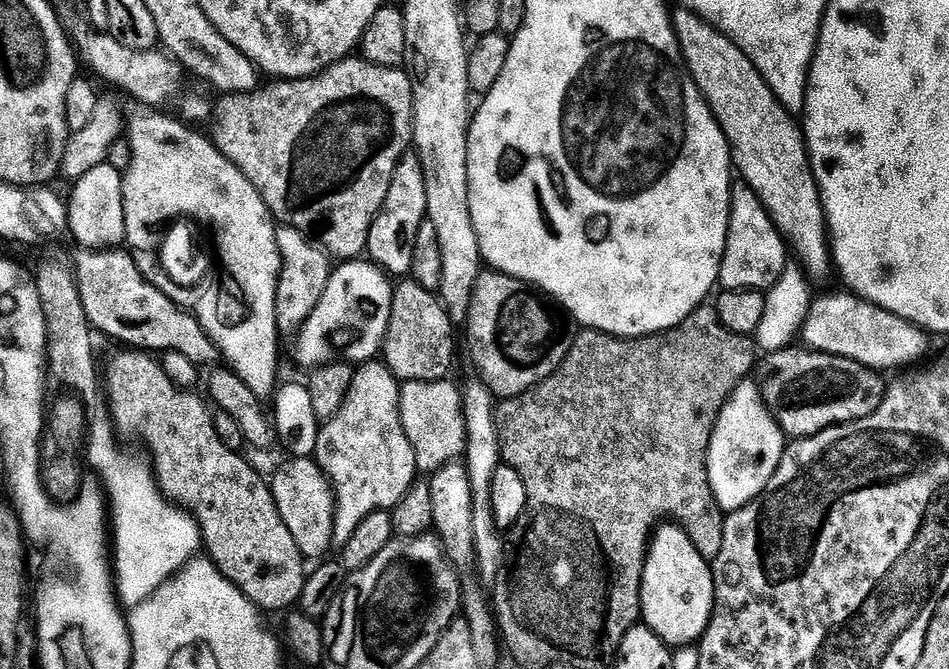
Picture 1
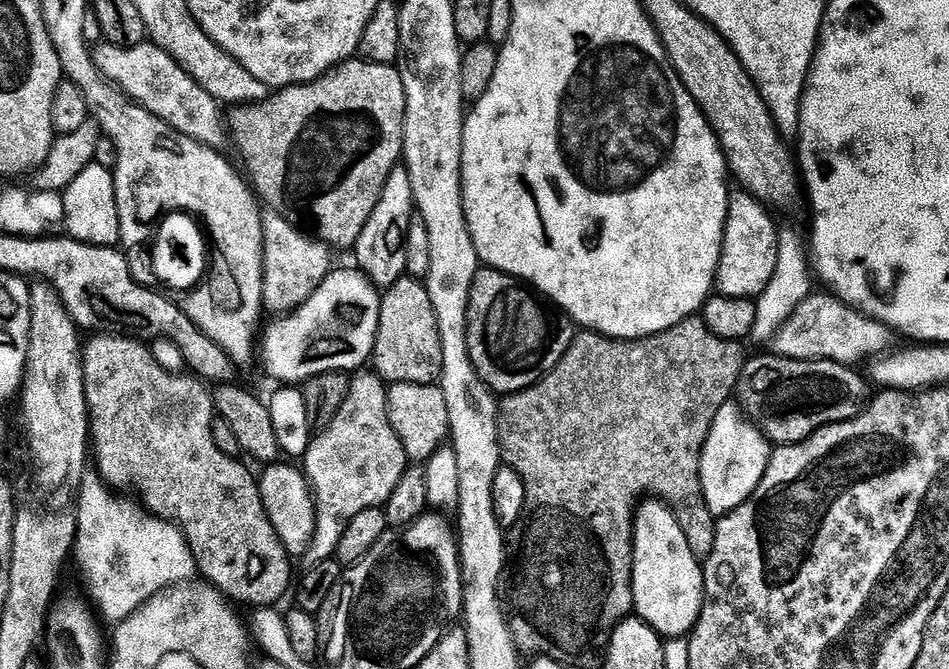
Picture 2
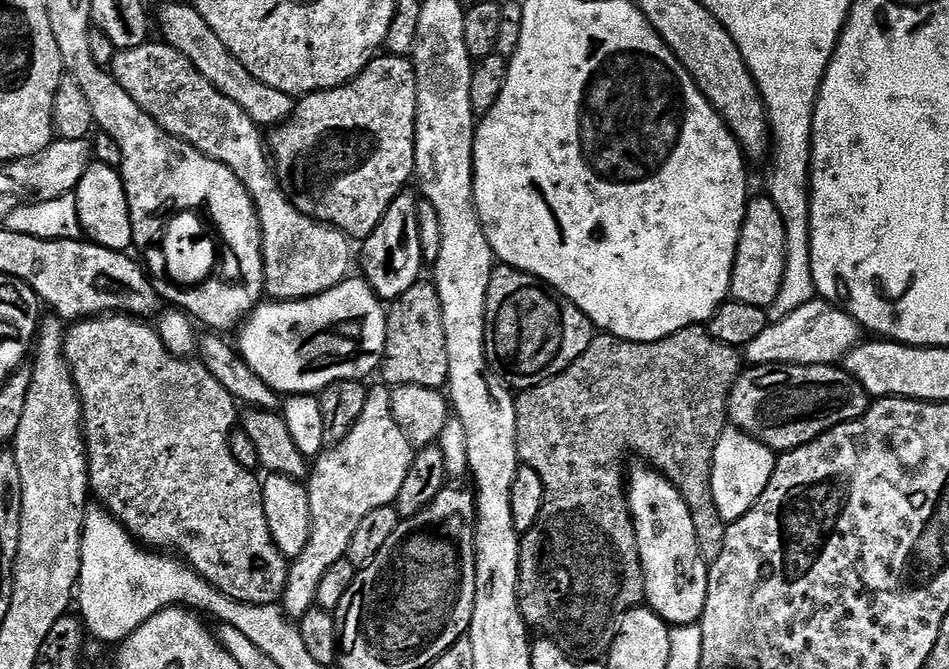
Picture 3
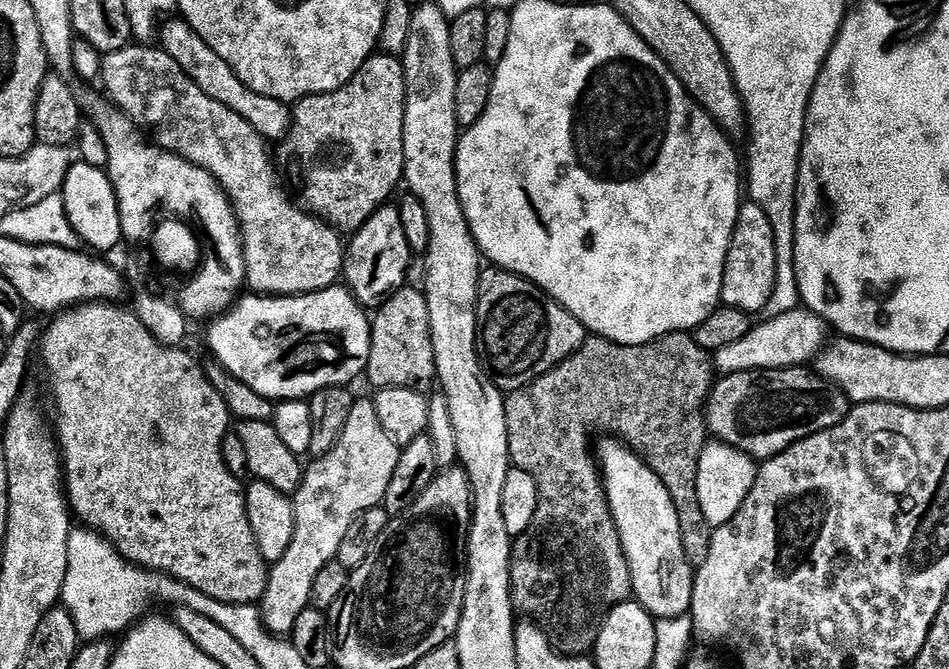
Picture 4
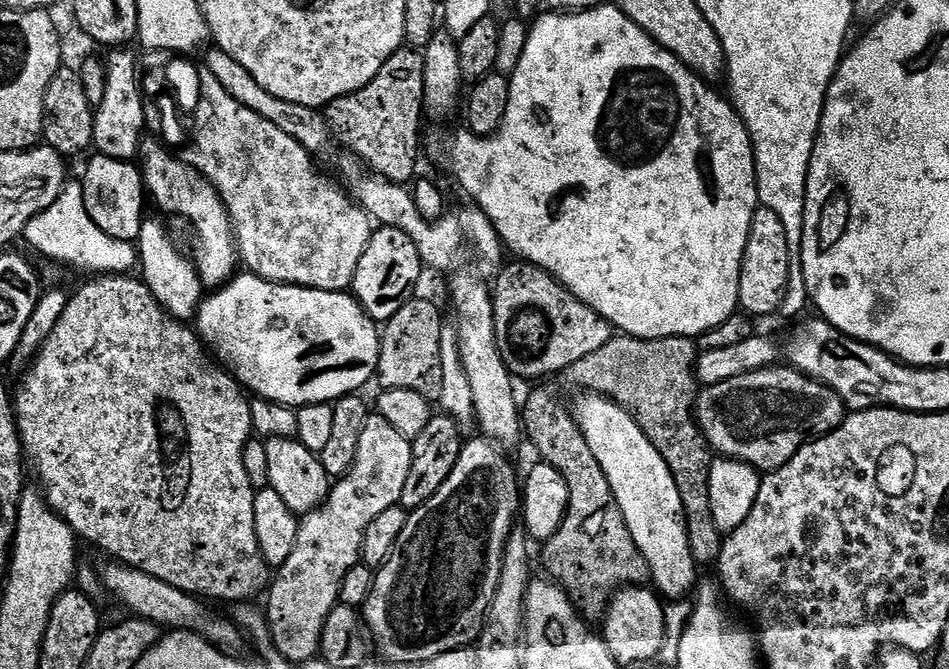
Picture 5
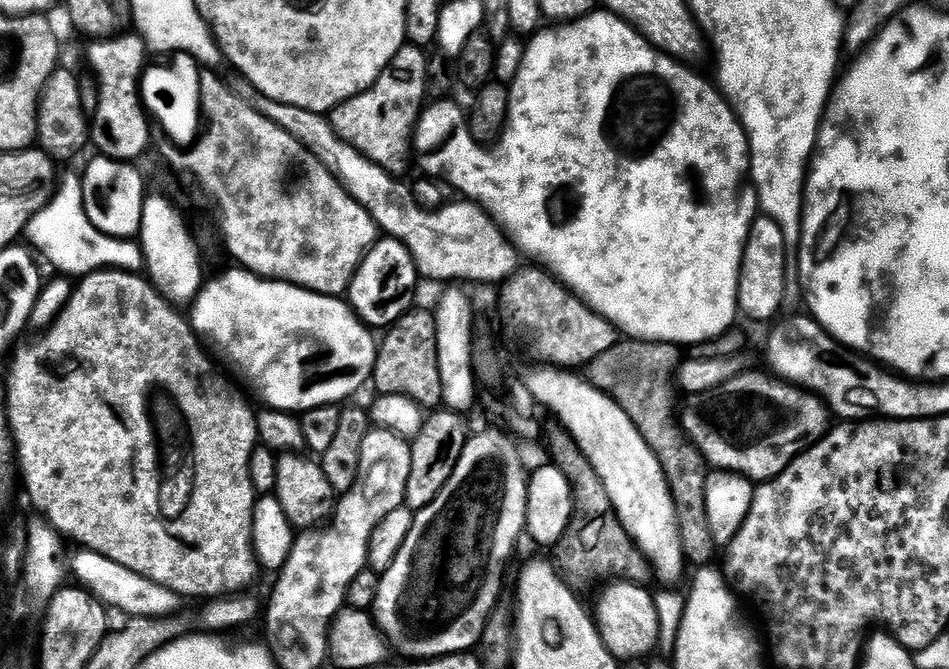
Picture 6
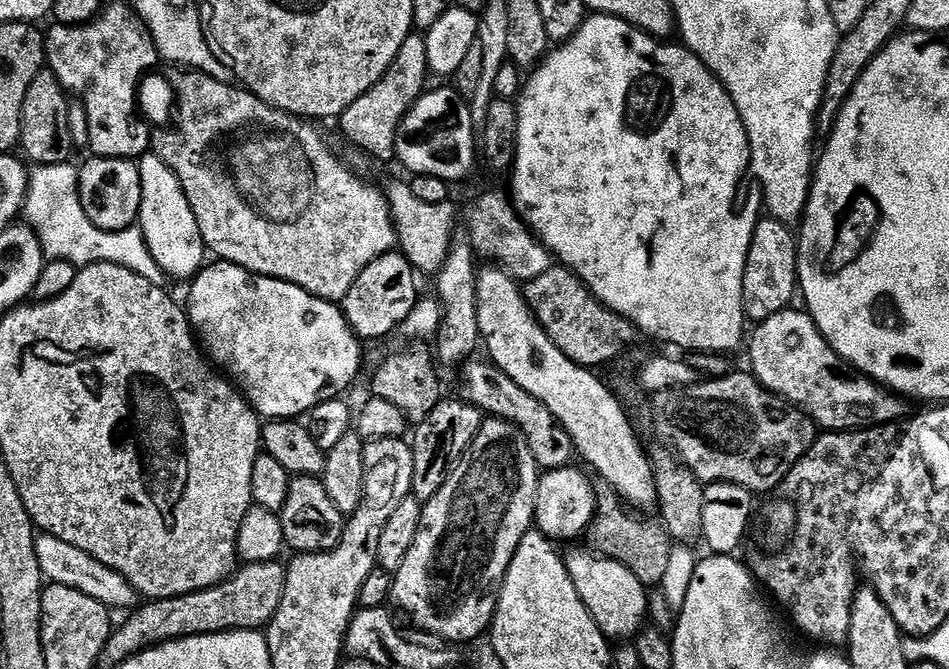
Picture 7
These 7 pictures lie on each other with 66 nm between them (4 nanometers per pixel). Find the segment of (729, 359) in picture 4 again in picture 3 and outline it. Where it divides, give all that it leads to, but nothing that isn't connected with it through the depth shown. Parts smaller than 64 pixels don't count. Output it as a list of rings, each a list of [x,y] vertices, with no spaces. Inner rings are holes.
[[[815,298],[798,307],[781,321],[769,323],[766,330],[762,330],[758,338],[754,338],[754,342],[750,342],[742,349],[742,356],[752,366],[758,364],[839,365],[848,355],[848,351],[861,343],[860,335],[862,335],[860,324],[849,312],[837,305],[829,304],[827,300]]]

